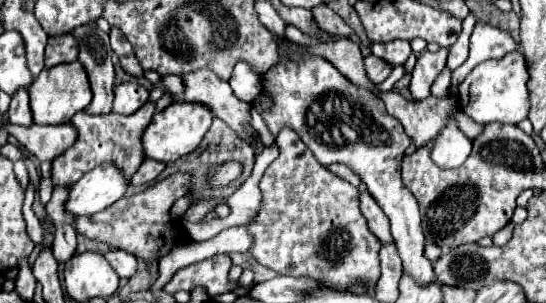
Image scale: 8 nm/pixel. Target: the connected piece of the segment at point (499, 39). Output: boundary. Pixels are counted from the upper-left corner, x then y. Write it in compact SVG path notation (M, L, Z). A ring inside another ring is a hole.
M477 22L475 30L471 34L469 58L452 72L451 84L461 84L479 62L485 62L489 58L503 58L505 54L513 52L515 48L517 48L517 44L507 32L493 28L485 22Z

